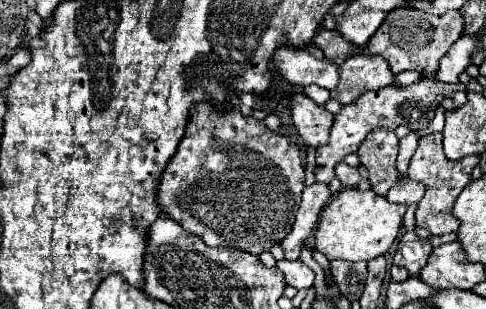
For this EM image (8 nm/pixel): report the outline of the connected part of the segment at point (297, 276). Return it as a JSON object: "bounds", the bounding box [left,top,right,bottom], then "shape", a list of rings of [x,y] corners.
{"bounds":[277,260,315,290],"shape":[[[281,260],[281,262],[277,262],[277,268],[283,272],[283,278],[285,278],[287,286],[293,286],[297,290],[307,290],[307,288],[313,286],[315,274],[303,262],[299,262],[299,260],[295,260],[295,262]]]}

